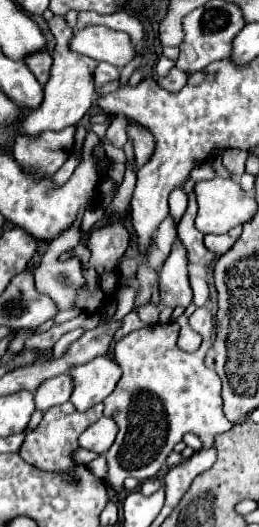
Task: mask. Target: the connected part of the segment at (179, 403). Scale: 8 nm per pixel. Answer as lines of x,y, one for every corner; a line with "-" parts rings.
203,306
191,314
189,324
203,338
197,352
179,350
177,322
133,330
115,344
115,360
123,368
123,376
103,404
105,416
113,418
119,426
119,434
105,454
109,464
107,482
117,492
123,490
123,480
129,476
143,482
143,468
149,468
149,480
155,478
185,432
193,432
203,444
211,444
217,434
233,428
221,410
221,380
215,370
209,370
203,364
203,358
213,344
215,316

